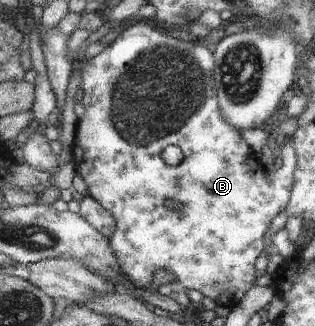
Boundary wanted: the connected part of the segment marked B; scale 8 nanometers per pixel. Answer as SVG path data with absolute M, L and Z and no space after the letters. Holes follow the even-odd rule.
M139 21L138 23L127 27L109 46L98 54L94 54L84 65L82 74L83 97L81 104L84 107L84 115L77 121L75 128L75 139L71 148L72 159L77 174L81 175L88 184L90 195L113 214L116 220L116 231L112 237L109 237L113 253L121 263L125 276L129 282L133 282L136 287L148 289L153 285L155 272L166 270L174 276L174 281L159 286L159 290L169 298L172 298L179 304L181 309L189 310L193 308L192 303L186 297L186 291L193 288L199 291L199 294L208 296L216 305L224 306L230 309L234 307L245 291L254 284L255 272L254 262L259 254L263 253L265 242L263 237L266 234L269 223L280 210L284 210L287 204L291 185L293 171L296 165L296 156L291 142L288 142L281 148L281 167L275 169L272 180L267 180L267 174L264 166L259 162L258 156L254 154L250 147L243 141L243 138L232 126L222 117L218 109L217 90L214 88L214 82L211 82L211 68L214 68L214 58L211 58L211 52L203 46L191 44L191 42L181 42L173 34L159 30L151 22ZM174 144L183 154L182 161L175 166L171 166L163 160L163 150L167 146ZM167 200L174 200L177 208L169 210Z

